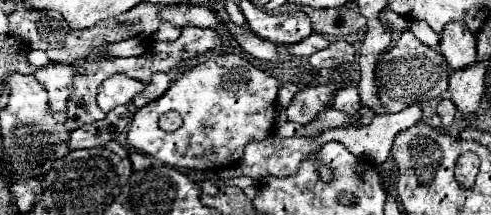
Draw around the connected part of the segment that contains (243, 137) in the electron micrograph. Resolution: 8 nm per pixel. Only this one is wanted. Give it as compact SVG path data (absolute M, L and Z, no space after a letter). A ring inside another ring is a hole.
M223 51L207 53L205 63L199 63L189 71L181 71L179 77L173 81L171 89L159 101L145 105L133 115L133 123L129 125L127 133L129 145L139 153L145 151L147 155L161 159L163 163L181 169L215 171L221 167L233 167L241 159L247 143L263 141L269 135L273 135L275 111L277 111L277 87L279 83L275 77L261 73L237 53L223 53ZM165 111L177 111L183 117L183 125L173 133L165 133L157 125L157 117Z

